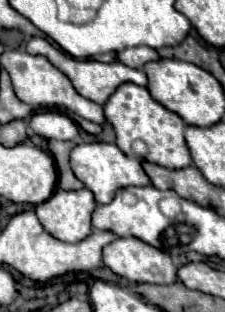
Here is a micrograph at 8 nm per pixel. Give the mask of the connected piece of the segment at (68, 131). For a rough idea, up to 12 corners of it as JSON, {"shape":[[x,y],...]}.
{"shape":[[36,112],[30,128],[46,140],[78,140],[78,126],[58,112]]}

